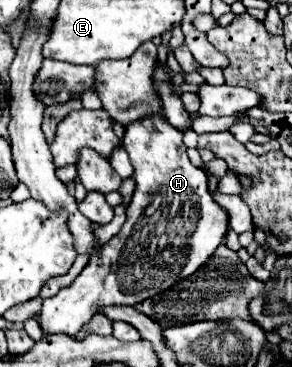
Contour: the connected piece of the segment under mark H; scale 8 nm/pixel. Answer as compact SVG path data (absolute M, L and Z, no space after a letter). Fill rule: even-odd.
M163 112L129 124L121 144L135 168L133 178L137 182L127 220L121 232L103 244L101 254L83 268L73 284L43 302L37 320L47 336L75 336L105 306L135 306L169 290L181 278L199 270L215 248L223 244L229 216L211 198L205 172L191 164L183 134L167 122Z

